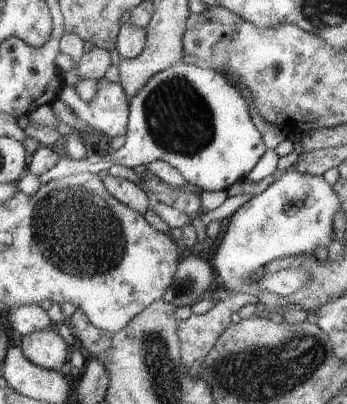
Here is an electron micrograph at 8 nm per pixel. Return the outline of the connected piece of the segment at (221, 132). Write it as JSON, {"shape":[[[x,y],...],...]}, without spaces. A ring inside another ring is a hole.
{"shape":[[[179,63],[177,65],[170,66],[165,70],[159,71],[154,77],[151,77],[146,82],[146,86],[143,87],[137,95],[131,98],[128,103],[129,116],[127,130],[125,132],[126,140],[122,148],[111,151],[110,154],[104,154],[103,152],[91,150],[89,151],[88,155],[81,160],[71,159],[69,157],[62,158],[53,168],[51,168],[51,170],[48,170],[39,177],[42,184],[59,177],[68,177],[69,175],[74,175],[77,173],[98,174],[103,172],[103,170],[108,170],[113,164],[122,164],[123,166],[127,166],[127,168],[135,168],[140,164],[148,165],[149,162],[153,162],[154,160],[164,160],[165,162],[169,162],[171,166],[177,168],[177,170],[179,170],[179,172],[184,176],[187,183],[194,184],[196,187],[202,188],[204,191],[226,191],[231,185],[247,177],[248,172],[257,164],[260,156],[267,150],[266,146],[264,145],[264,140],[262,139],[261,133],[258,131],[254,125],[254,122],[252,121],[252,116],[250,115],[250,106],[244,99],[241,90],[239,90],[239,88],[237,88],[237,86],[235,86],[235,84],[233,84],[233,82],[231,82],[231,80],[229,80],[223,73],[216,71],[214,68],[187,63]]]}

